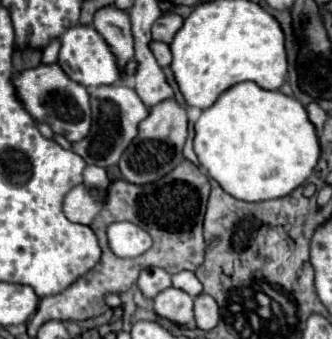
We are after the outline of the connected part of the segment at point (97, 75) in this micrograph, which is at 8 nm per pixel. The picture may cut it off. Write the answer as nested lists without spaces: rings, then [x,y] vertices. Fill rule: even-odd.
[[[76,25],[68,29],[60,37],[60,55],[58,55],[60,69],[76,83],[84,87],[100,87],[100,85],[112,85],[120,79],[120,69],[116,65],[116,57],[112,55],[106,41],[96,33],[90,25]]]

